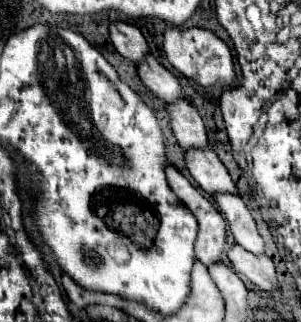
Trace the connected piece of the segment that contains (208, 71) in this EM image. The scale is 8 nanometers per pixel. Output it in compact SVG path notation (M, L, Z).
M168 28L164 32L164 54L168 62L186 78L198 82L200 86L212 86L216 82L224 82L230 86L236 80L236 70L234 70L234 58L230 48L210 30L202 28Z

